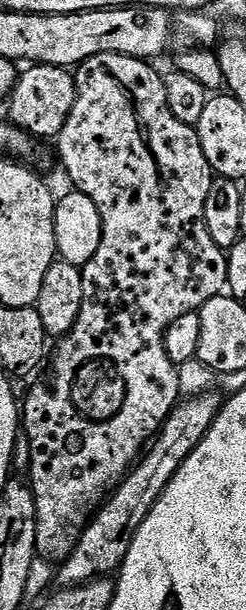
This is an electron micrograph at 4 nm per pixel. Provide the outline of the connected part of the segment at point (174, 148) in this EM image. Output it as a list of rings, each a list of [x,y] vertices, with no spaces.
[[[100,53],[83,64],[76,66],[77,102],[71,115],[63,127],[63,131],[55,139],[57,153],[61,156],[61,165],[69,172],[74,181],[76,192],[85,193],[99,207],[99,215],[103,223],[103,235],[99,243],[99,251],[81,269],[83,275],[83,307],[79,319],[70,333],[60,338],[57,354],[52,354],[53,378],[49,385],[37,385],[23,401],[23,437],[29,440],[29,476],[35,499],[37,512],[37,553],[50,563],[64,563],[75,551],[83,531],[89,525],[94,513],[101,508],[103,502],[121,484],[123,478],[134,468],[135,462],[142,456],[143,450],[156,438],[161,426],[177,408],[182,396],[178,366],[171,363],[165,350],[165,332],[167,327],[179,315],[187,315],[201,310],[213,297],[220,297],[226,292],[229,284],[229,258],[226,250],[220,249],[211,239],[211,231],[207,231],[205,222],[205,204],[207,191],[211,191],[211,183],[215,180],[213,169],[207,163],[207,155],[203,155],[203,147],[199,143],[199,135],[194,126],[179,123],[171,111],[167,101],[167,91],[162,74],[152,69],[148,60],[140,57],[128,57],[118,53]]]

